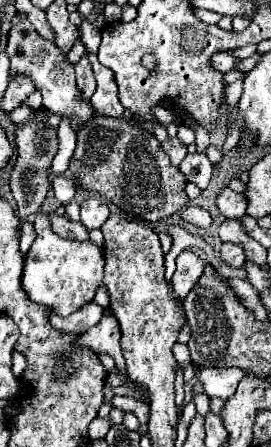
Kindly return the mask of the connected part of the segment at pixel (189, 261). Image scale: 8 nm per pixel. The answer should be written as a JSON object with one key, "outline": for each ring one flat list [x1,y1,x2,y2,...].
{"outline":[[184,250,178,254,176,272,172,276,172,282,174,282,174,292,180,298,184,298,196,286,196,282,204,274,204,266,206,266,206,262,190,250]]}

